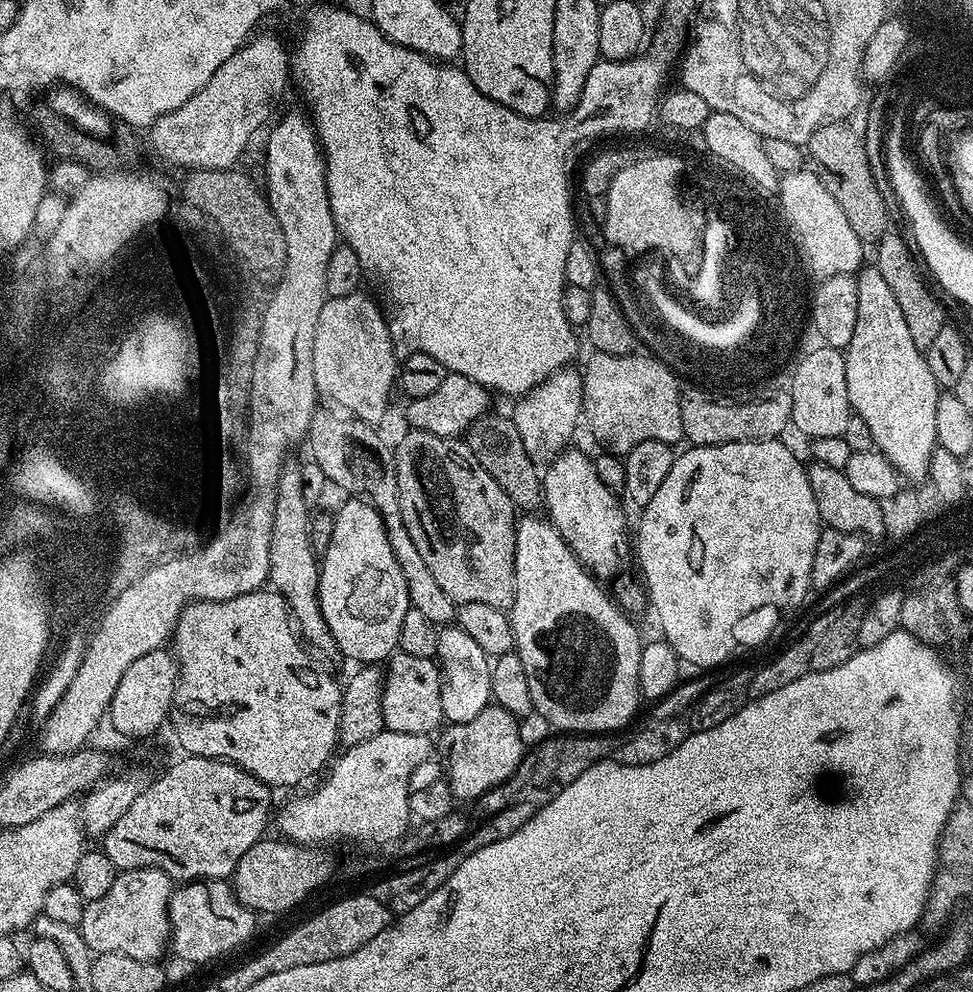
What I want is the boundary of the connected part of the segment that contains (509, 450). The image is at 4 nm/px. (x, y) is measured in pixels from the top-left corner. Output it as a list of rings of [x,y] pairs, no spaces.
[[[489,410],[482,418],[478,418],[468,427],[462,437],[464,443],[470,446],[470,454],[478,458],[482,470],[506,490],[510,502],[524,514],[536,514],[541,511],[544,503],[544,490],[541,477],[538,475],[538,466],[530,460],[526,449],[522,446],[521,435],[512,421],[511,415],[499,416],[496,410]]]

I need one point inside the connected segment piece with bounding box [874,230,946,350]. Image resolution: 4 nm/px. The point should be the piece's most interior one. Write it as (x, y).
(924, 315)

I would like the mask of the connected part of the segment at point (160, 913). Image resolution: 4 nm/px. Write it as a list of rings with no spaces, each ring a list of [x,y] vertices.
[[[157,868],[121,871],[106,895],[84,905],[78,927],[86,946],[93,954],[121,952],[130,958],[159,961],[170,944],[168,903],[173,891],[172,877]]]

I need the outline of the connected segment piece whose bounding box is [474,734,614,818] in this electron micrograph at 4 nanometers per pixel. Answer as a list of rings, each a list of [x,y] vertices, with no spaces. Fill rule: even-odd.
[[[552,734],[549,740],[544,740],[536,749],[525,751],[524,759],[514,770],[514,774],[506,782],[498,782],[486,794],[482,794],[474,802],[474,808],[480,818],[487,818],[494,814],[502,814],[506,806],[514,806],[518,802],[530,802],[534,806],[543,806],[551,802],[556,795],[578,774],[582,774],[588,764],[596,764],[600,760],[609,759],[614,752],[613,737],[608,734]],[[584,752],[588,758],[584,760]]]

